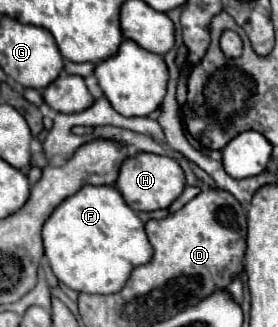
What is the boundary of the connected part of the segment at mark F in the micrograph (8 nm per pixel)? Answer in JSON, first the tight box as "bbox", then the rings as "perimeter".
{"bbox":[43,185,153,293],"perimeter":[[[85,185],[67,197],[45,221],[43,245],[55,277],[83,293],[117,293],[133,267],[147,263],[153,255],[143,221],[111,185]]]}

